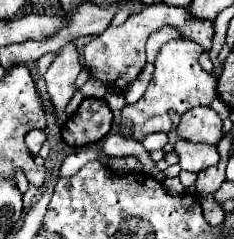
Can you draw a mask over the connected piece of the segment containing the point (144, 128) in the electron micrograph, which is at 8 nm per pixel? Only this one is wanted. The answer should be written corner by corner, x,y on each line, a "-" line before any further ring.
187,39
171,41
163,45
157,55
155,73
145,95
137,103
123,107
119,133
125,133
125,129
129,127
133,141
143,141
151,133
169,133
173,127
169,119
171,109
177,113
185,113
187,109
193,109
195,105
209,105
217,97
217,89
215,89
217,79
211,73
205,73
201,69
199,65
201,53
203,53
203,47

